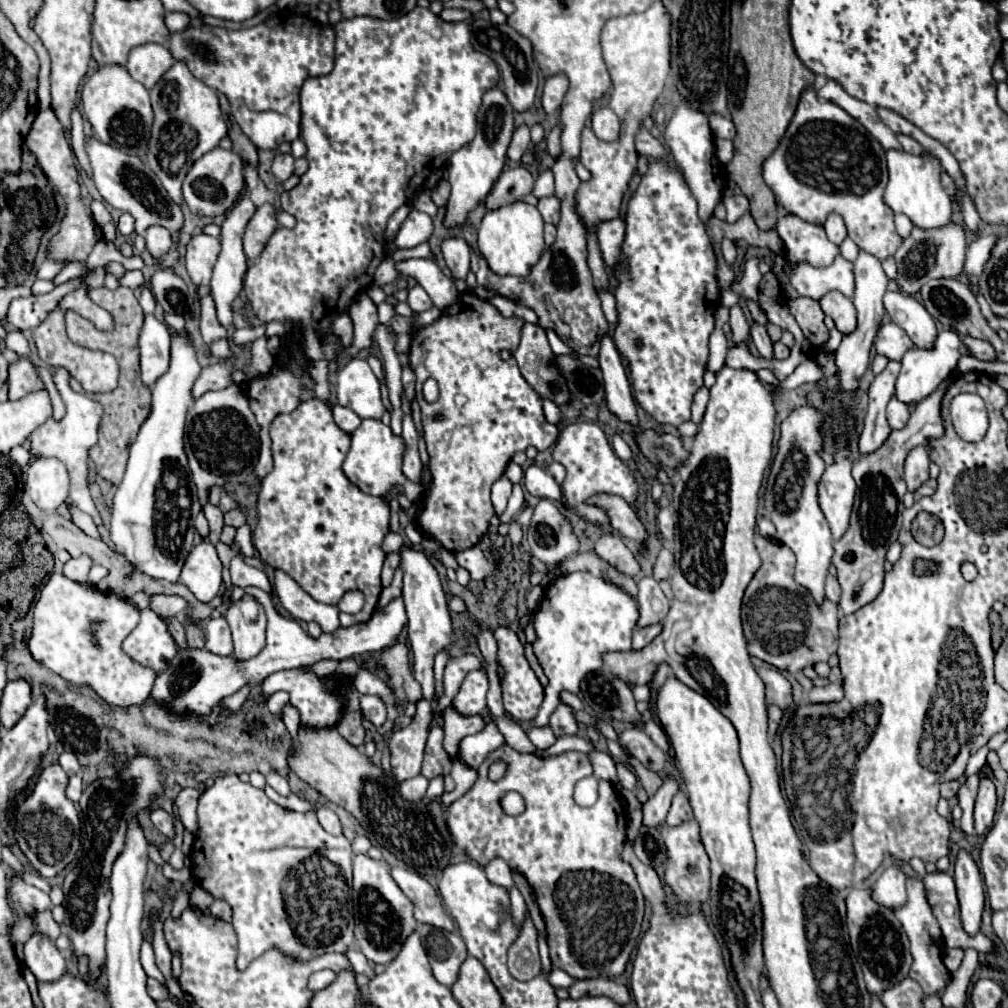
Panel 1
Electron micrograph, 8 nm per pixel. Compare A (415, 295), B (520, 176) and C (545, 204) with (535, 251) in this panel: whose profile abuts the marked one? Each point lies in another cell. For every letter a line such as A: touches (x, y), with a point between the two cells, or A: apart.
A: apart
B: touches (502, 205)
C: touches (540, 213)

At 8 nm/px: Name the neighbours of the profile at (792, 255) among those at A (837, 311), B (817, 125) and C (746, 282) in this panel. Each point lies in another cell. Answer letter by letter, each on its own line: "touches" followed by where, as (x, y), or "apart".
A: apart
B: touches (802, 218)
C: apart

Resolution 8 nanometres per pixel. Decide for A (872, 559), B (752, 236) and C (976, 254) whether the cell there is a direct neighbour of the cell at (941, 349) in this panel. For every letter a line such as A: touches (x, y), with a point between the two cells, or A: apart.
A: touches (931, 393)
B: apart
C: apart

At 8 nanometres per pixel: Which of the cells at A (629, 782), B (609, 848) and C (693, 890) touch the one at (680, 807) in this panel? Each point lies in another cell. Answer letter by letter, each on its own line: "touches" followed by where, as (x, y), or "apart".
A: apart
B: apart
C: touches (679, 823)

